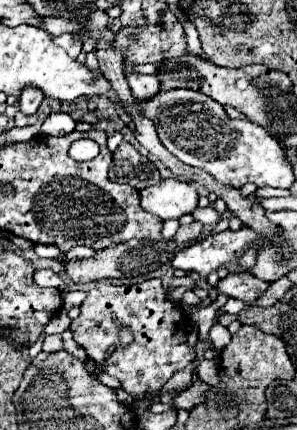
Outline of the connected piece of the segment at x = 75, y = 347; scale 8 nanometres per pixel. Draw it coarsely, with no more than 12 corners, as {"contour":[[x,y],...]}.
{"contour":[[71,330],[62,333],[64,350],[84,361],[87,359],[85,350],[73,339]]}

